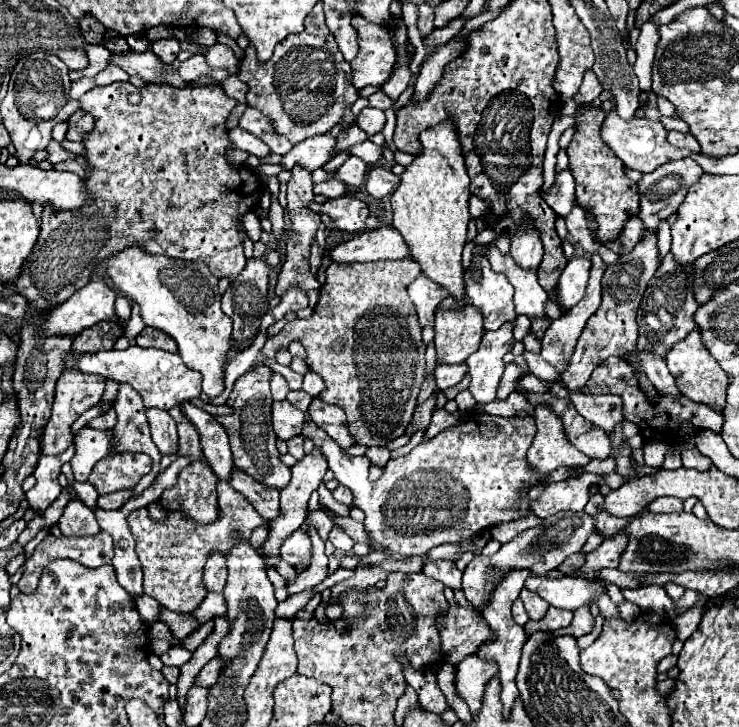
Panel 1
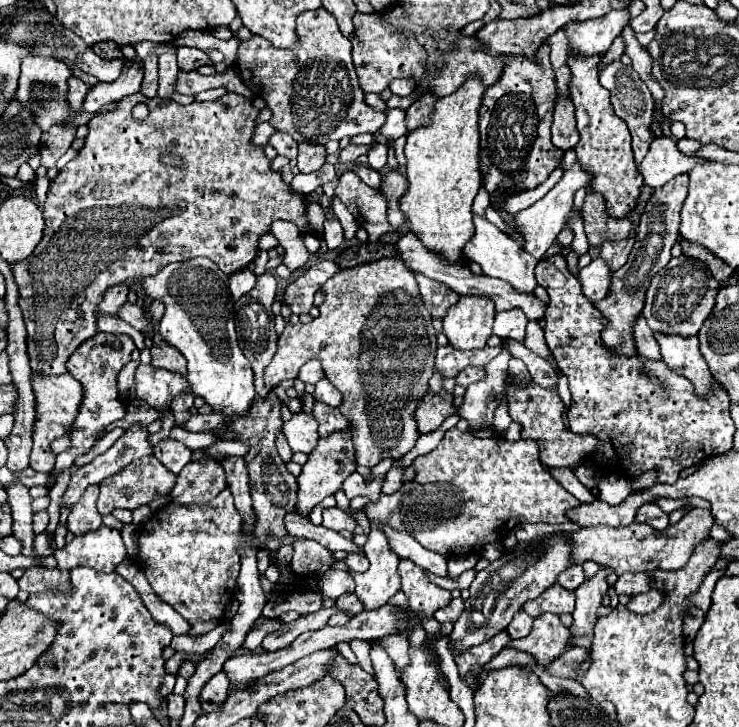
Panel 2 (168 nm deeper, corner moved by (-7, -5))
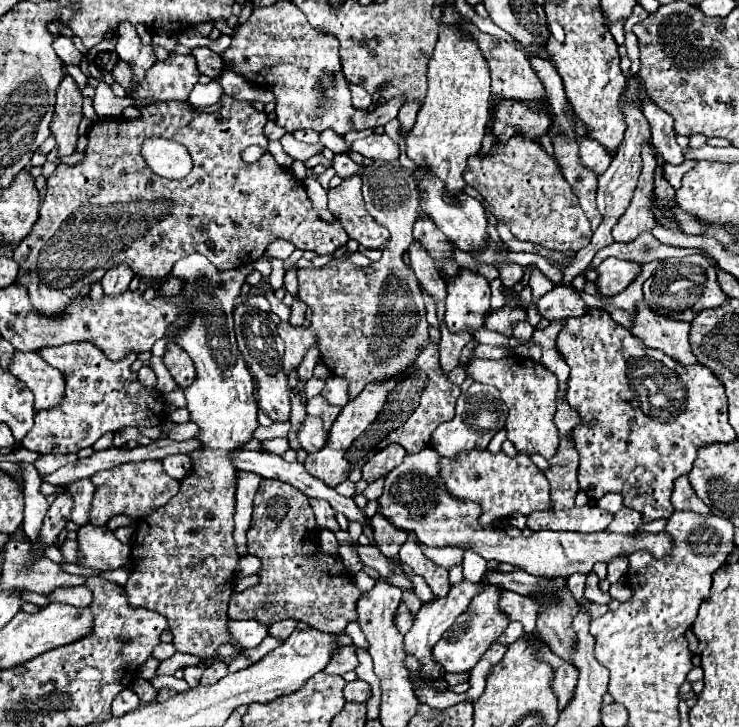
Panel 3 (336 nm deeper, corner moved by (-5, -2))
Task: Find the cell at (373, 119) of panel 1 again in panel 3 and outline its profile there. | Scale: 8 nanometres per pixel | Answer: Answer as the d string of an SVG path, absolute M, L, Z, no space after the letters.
M420 102L404 104L404 106L400 108L400 114L396 116L398 122L400 122L400 128L412 130L412 126L414 126L414 122L416 122L416 112L418 112L418 108L420 108Z

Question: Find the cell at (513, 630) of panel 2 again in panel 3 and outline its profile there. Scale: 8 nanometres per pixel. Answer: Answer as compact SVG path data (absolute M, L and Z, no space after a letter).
M510 622L510 626L500 634L498 642L500 642L500 644L512 644L512 642L516 642L520 636L524 636L524 628L520 626L520 622Z

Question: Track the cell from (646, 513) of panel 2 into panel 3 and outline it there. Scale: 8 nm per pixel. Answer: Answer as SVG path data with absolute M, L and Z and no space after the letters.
M622 508L620 512L616 512L616 514L614 514L612 526L608 526L608 530L628 534L628 532L636 532L642 524L644 524L644 520L642 520L642 514L640 514L638 510Z

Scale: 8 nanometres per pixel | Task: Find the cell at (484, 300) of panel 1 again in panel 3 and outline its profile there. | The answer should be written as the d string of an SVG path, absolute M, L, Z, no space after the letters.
M520 320L512 326L512 336L518 338L518 340L530 340L532 332L534 332L534 328L526 320Z

